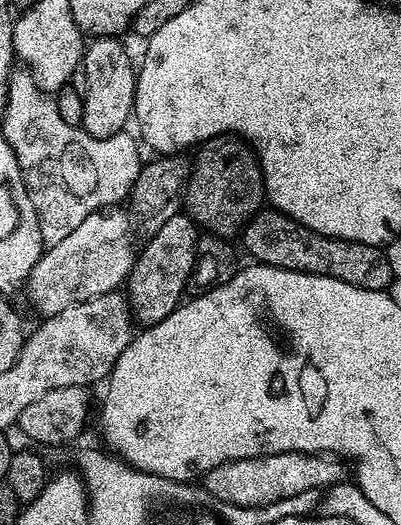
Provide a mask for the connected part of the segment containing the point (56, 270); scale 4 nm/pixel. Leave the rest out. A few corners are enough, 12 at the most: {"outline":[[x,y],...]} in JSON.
{"outline":[[89,214],[40,255],[40,317],[109,294],[135,264],[132,217]]}

